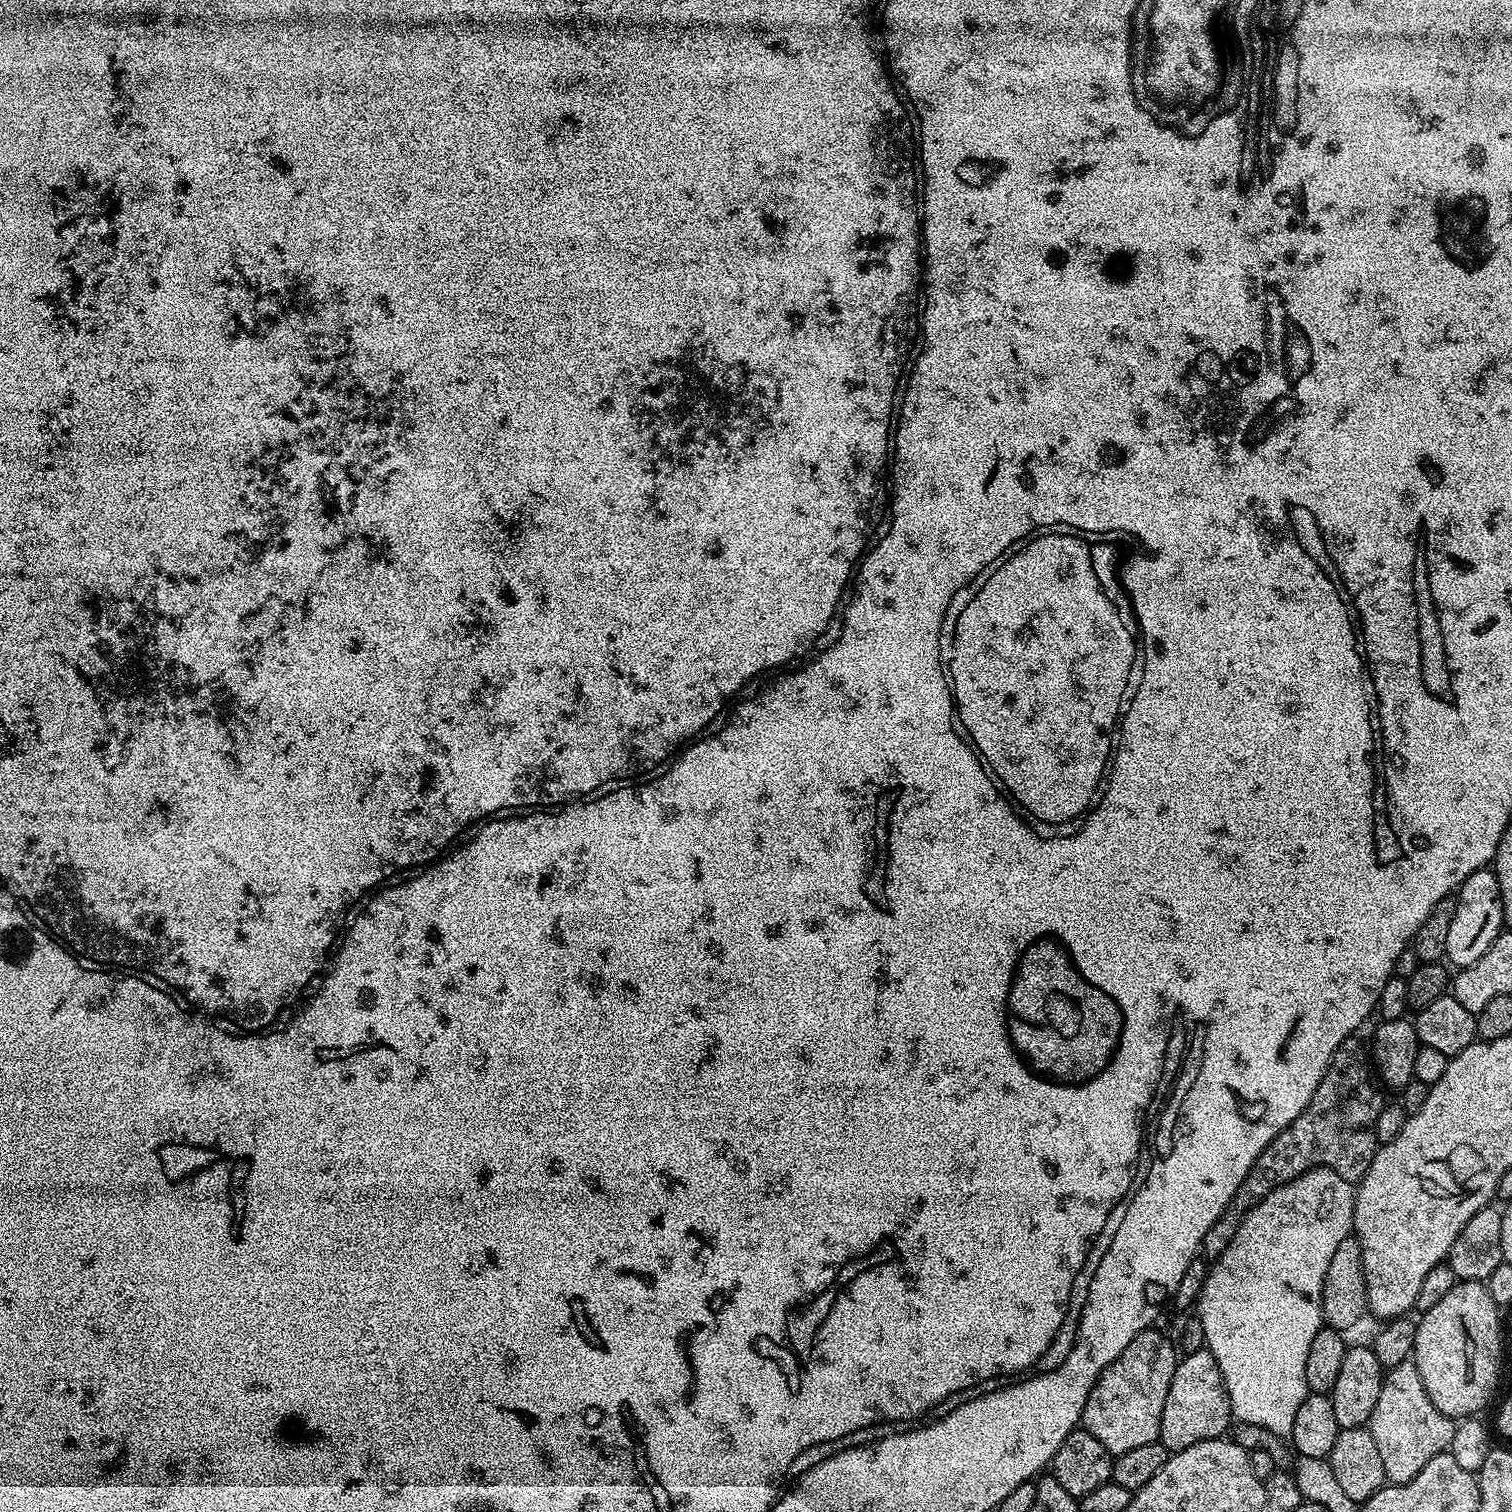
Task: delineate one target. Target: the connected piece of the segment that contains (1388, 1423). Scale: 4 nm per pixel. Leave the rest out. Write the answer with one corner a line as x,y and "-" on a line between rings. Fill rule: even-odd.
1411,1359
1385,1371
1374,1414
1370,1414
1366,1425
1378,1446
1388,1484
1405,1484
1418,1478
1422,1466
1426,1466
1430,1458
1451,1449
1456,1426
1453,1417
1442,1414
1442,1410
1430,1402
1430,1394
1426,1394
1426,1386
1422,1386
1422,1378

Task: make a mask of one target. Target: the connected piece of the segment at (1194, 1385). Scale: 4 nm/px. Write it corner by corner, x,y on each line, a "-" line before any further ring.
1202,1347
1196,1352
1181,1355
1176,1361
1174,1378
1170,1382
1170,1394
1166,1394
1166,1406
1162,1410
1159,1443
1169,1453
1194,1446
1194,1442
1218,1440
1233,1423
1232,1407
1228,1401
1228,1391
1222,1378
1222,1370
1214,1354

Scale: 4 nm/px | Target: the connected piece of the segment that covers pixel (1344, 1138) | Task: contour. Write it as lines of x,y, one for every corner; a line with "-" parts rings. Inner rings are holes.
1355,1035
1347,1036
1338,1046
1318,1090
1314,1090
1312,1101
1305,1106
1302,1114
1298,1114
1298,1118
1294,1118
1294,1122
1290,1122
1290,1126
1283,1128
1268,1143
1262,1154
1258,1154
1246,1178
1242,1178
1238,1190
1234,1190
1234,1198
1230,1198
1220,1220
1206,1230
1202,1252
1209,1261
1215,1262
1222,1250
1230,1246
1245,1214
1263,1196
1270,1194
1270,1190
1312,1168
1329,1168
1349,1182
1359,1182
1366,1174
1370,1162
1376,1157
1376,1123
1386,1100
1380,1097
1382,1088
1374,1075
1369,1053
1356,1039

